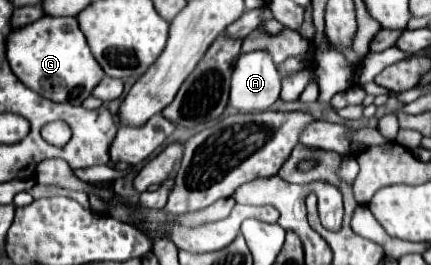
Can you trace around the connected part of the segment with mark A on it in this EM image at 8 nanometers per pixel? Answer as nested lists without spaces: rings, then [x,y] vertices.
[[[263,51],[241,55],[231,81],[229,105],[237,113],[267,111],[281,91],[281,77],[275,63]]]

